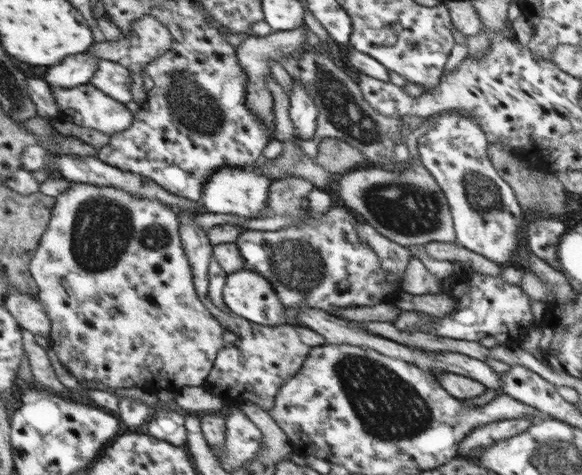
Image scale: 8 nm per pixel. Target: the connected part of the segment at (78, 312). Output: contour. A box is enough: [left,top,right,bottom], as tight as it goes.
[29,182,224,390]

